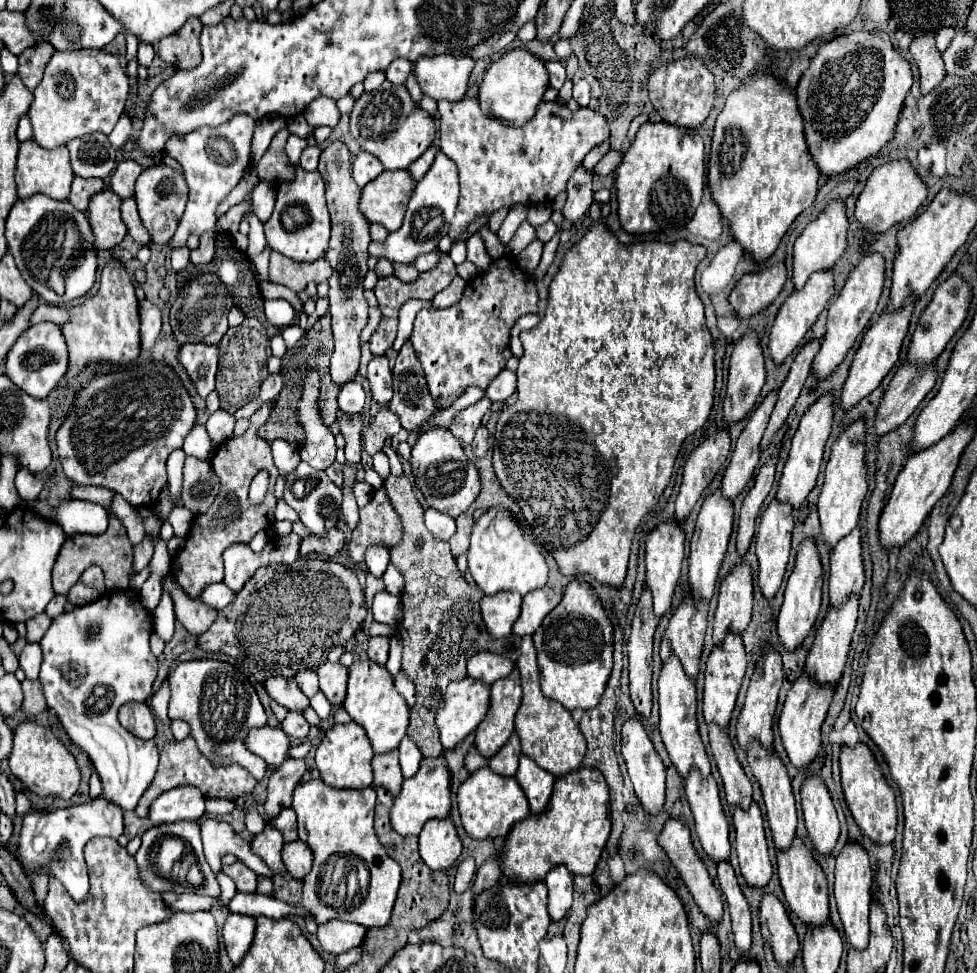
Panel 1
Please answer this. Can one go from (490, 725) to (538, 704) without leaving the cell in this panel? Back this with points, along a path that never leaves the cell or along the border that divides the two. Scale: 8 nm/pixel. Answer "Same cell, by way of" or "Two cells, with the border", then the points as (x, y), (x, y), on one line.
Two cells, with the border (514, 733), (515, 716), (518, 712), (522, 700), (520, 672), (519, 667), (516, 665)

